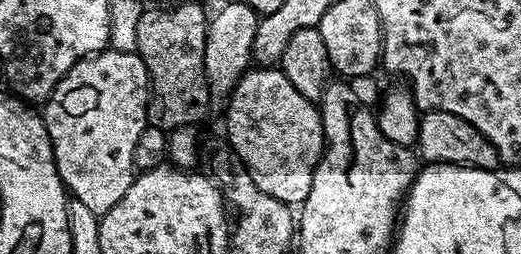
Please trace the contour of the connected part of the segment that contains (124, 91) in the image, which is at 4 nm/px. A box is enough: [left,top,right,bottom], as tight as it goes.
[42,50,148,214]

